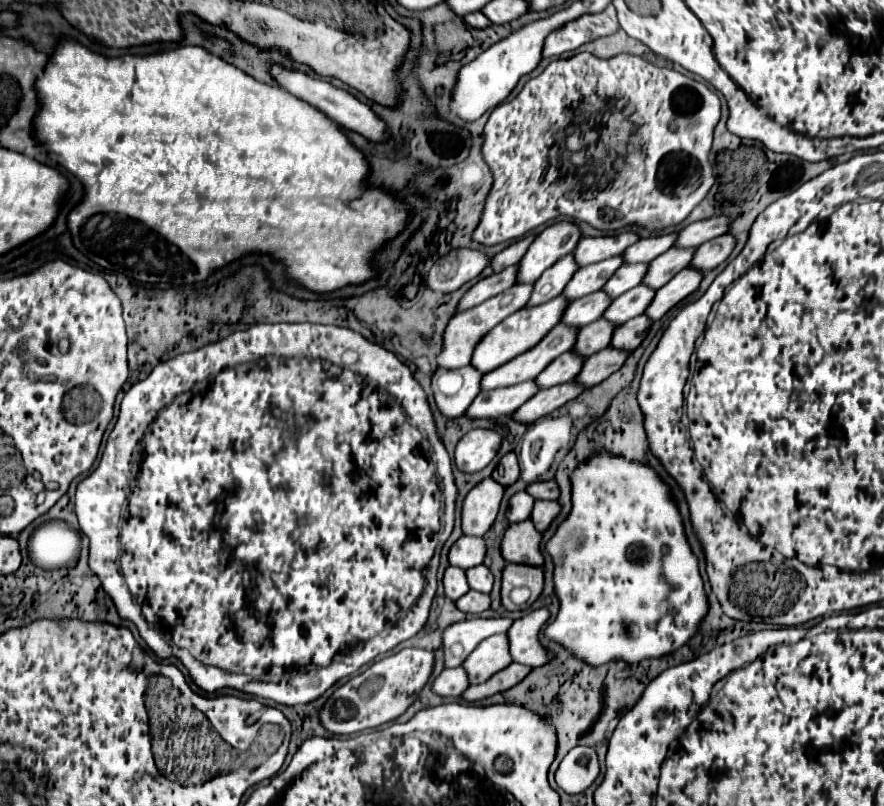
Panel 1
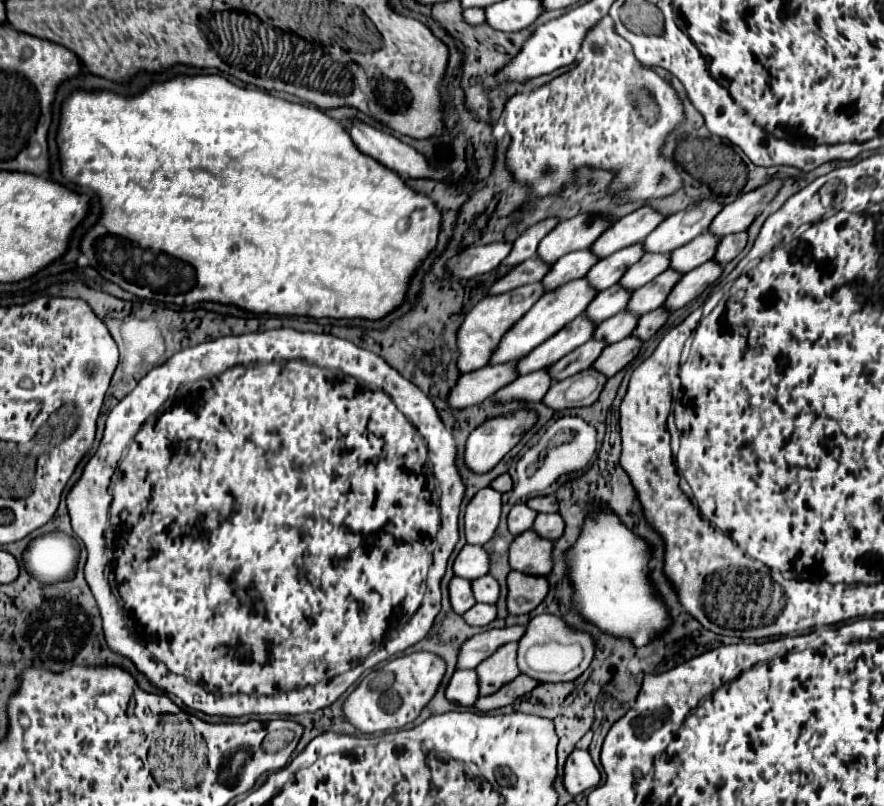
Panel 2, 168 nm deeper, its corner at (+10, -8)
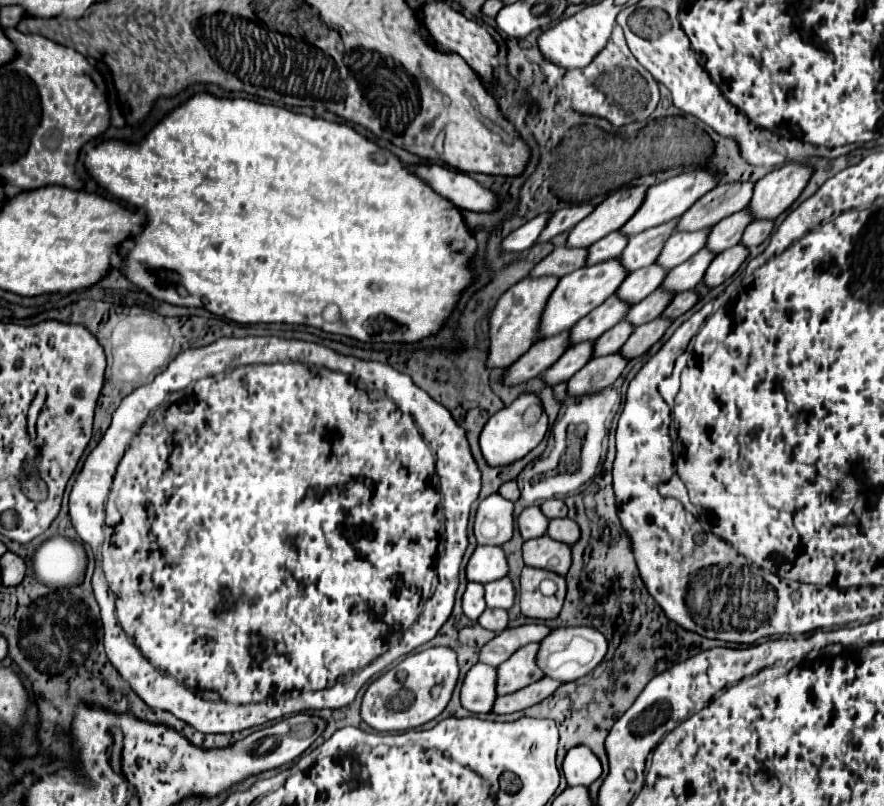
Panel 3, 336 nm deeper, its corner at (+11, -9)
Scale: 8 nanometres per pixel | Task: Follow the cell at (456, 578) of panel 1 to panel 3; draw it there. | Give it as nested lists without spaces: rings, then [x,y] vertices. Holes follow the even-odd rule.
[[[469,582],[467,590],[463,594],[463,612],[467,618],[477,620],[485,612],[485,588],[477,582]]]

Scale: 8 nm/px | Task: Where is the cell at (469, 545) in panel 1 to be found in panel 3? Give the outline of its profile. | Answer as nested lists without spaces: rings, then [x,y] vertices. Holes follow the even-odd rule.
[[[477,546],[467,564],[467,578],[479,584],[505,578],[507,572],[509,564],[501,546]]]

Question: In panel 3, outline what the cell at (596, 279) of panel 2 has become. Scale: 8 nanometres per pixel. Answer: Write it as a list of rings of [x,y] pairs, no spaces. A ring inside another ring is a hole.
[[[677,218],[631,236],[627,248],[619,256],[623,266],[629,272],[633,272],[637,268],[653,264],[657,260],[657,254],[661,254],[661,246],[665,246],[665,242],[675,232],[675,228],[677,228]]]

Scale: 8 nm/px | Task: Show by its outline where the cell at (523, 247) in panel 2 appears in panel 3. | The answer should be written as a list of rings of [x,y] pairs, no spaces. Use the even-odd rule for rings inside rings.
[[[577,204],[577,206],[567,206],[567,208],[557,210],[537,242],[549,242],[557,234],[571,230],[577,222],[581,222],[585,216],[589,216],[593,212],[593,208],[595,208],[593,204]]]

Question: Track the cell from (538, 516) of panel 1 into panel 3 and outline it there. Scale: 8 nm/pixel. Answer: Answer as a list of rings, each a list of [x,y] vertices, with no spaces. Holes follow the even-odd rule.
[[[561,518],[561,520],[549,522],[547,534],[553,540],[559,540],[559,542],[573,546],[573,542],[577,542],[577,538],[581,538],[581,528],[577,528],[577,522],[573,522],[571,518]]]

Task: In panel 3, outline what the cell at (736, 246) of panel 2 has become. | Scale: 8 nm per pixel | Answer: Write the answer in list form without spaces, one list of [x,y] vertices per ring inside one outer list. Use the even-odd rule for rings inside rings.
[[[755,220],[755,222],[751,222],[751,224],[747,226],[747,230],[745,230],[745,234],[743,234],[741,244],[749,246],[749,248],[759,246],[761,242],[765,242],[765,240],[771,236],[773,224],[775,224],[773,220]]]

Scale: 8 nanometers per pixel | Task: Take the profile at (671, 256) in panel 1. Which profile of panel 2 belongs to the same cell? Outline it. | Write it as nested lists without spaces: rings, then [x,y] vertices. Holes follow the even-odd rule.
[[[702,233],[700,237],[692,239],[690,243],[682,245],[670,253],[668,269],[678,271],[678,273],[688,273],[688,271],[696,269],[698,265],[702,265],[714,257],[714,249],[716,249],[718,241],[720,239],[710,233]]]

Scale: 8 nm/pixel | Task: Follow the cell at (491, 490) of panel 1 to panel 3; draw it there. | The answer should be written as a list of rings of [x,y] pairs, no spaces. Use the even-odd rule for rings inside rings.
[[[491,494],[479,504],[475,516],[475,538],[479,544],[505,544],[511,540],[515,530],[513,502]]]

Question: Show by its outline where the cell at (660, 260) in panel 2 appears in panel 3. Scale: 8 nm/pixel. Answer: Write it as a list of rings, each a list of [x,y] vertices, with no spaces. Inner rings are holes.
[[[705,228],[699,232],[677,232],[677,234],[673,234],[667,240],[661,256],[657,258],[657,264],[665,266],[665,268],[675,268],[677,264],[685,262],[687,258],[691,258],[693,254],[697,254],[705,246],[705,238],[709,236],[709,230],[711,228]]]

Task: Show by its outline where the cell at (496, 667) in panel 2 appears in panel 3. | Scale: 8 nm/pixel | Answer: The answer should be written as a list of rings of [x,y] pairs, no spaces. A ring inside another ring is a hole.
[[[527,644],[519,648],[507,662],[497,668],[497,694],[513,694],[531,682],[541,680],[541,668],[537,666],[537,644]]]

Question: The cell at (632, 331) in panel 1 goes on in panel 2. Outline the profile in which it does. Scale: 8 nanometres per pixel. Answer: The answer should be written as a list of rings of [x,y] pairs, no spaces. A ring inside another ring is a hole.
[[[656,309],[656,311],[650,311],[650,313],[642,315],[638,319],[638,325],[636,325],[632,337],[638,337],[640,341],[648,341],[664,325],[666,317],[668,317],[668,313],[664,309]]]

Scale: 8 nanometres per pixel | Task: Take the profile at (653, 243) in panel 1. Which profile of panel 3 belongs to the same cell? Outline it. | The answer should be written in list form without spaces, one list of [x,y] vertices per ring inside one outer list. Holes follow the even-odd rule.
[[[729,182],[713,188],[681,216],[677,232],[695,232],[701,228],[709,228],[725,216],[743,210],[751,202],[753,186],[753,182]]]

